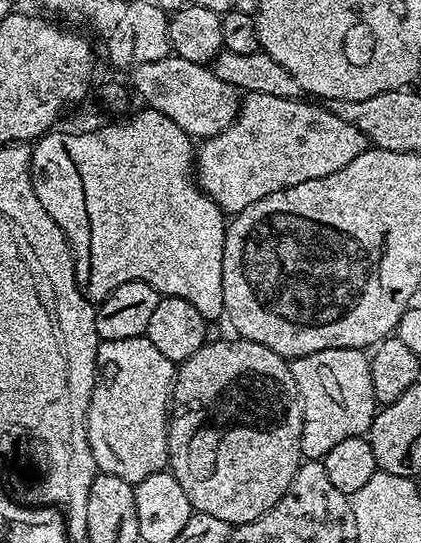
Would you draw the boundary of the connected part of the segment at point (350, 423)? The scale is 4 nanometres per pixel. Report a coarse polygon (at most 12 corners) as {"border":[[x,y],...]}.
{"border":[[361,347],[289,365],[302,402],[300,450],[321,461],[376,415]]}

